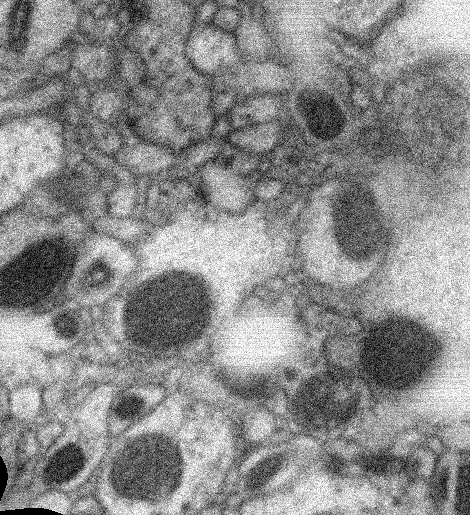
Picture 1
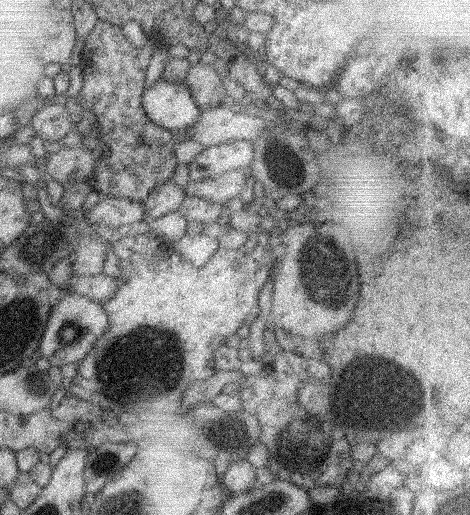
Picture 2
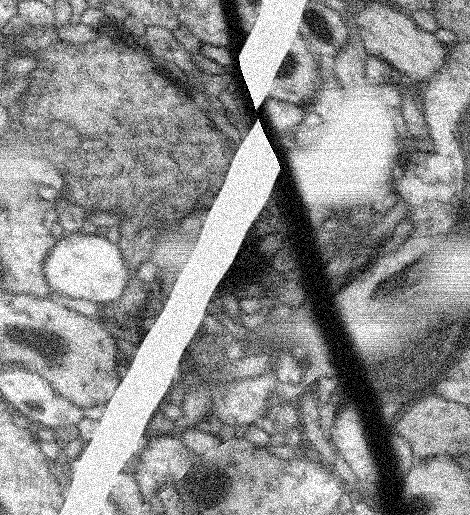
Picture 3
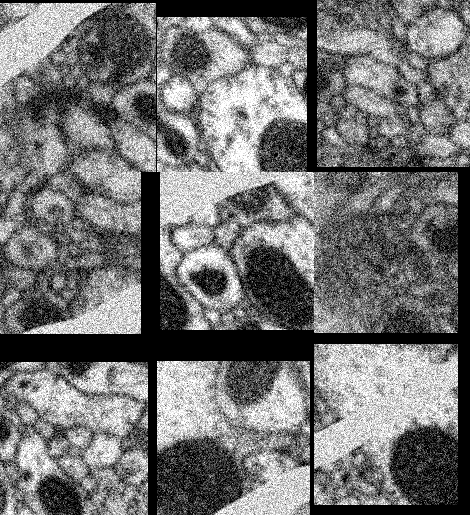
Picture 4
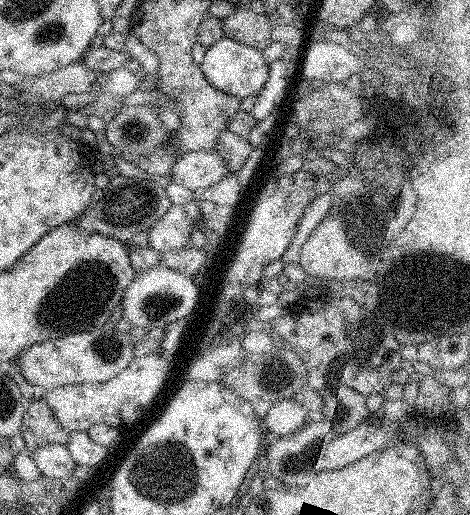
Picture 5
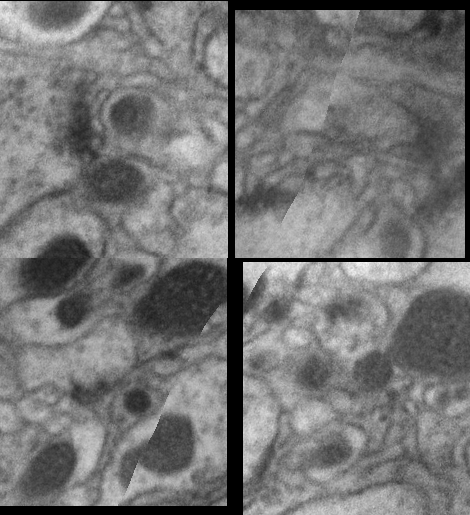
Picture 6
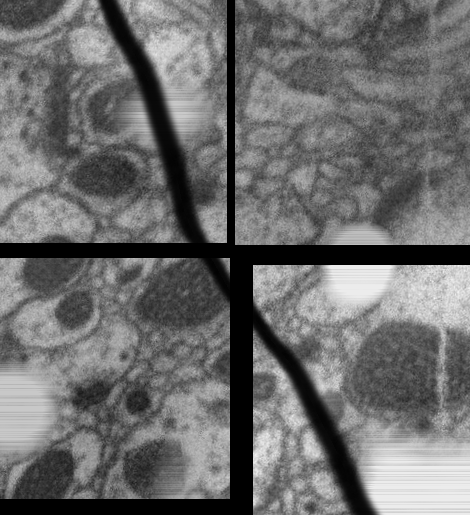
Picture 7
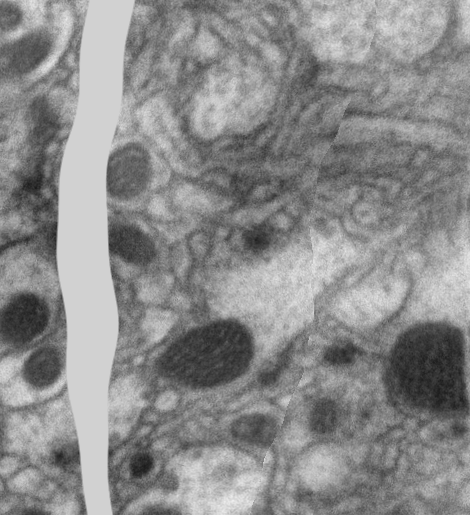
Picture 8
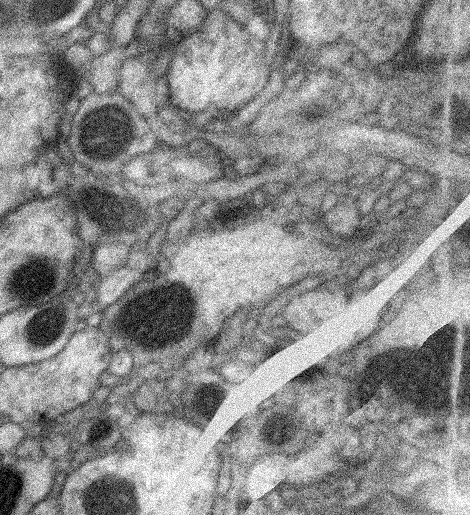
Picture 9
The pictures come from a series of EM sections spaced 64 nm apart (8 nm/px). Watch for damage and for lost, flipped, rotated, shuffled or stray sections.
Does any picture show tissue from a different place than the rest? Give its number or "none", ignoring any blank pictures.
3

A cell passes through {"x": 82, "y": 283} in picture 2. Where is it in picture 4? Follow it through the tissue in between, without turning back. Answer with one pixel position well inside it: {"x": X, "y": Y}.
{"x": 185, "y": 239}

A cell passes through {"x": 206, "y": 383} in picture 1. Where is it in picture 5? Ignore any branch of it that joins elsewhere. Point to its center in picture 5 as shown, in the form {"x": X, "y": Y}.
{"x": 266, "y": 378}

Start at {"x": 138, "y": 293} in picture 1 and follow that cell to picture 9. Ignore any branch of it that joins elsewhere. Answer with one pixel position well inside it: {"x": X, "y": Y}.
{"x": 243, "y": 259}

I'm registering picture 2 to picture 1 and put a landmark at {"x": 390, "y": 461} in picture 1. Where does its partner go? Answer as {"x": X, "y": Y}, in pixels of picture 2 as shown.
{"x": 367, "y": 502}

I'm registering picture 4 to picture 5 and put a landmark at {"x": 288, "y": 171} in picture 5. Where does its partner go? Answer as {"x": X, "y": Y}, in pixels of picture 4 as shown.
{"x": 328, "y": 141}

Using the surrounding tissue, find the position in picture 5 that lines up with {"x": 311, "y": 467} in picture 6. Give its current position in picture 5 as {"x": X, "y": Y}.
{"x": 301, "y": 472}

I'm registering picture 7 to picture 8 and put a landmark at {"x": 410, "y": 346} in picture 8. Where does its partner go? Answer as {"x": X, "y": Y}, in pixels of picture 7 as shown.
{"x": 382, "y": 344}

